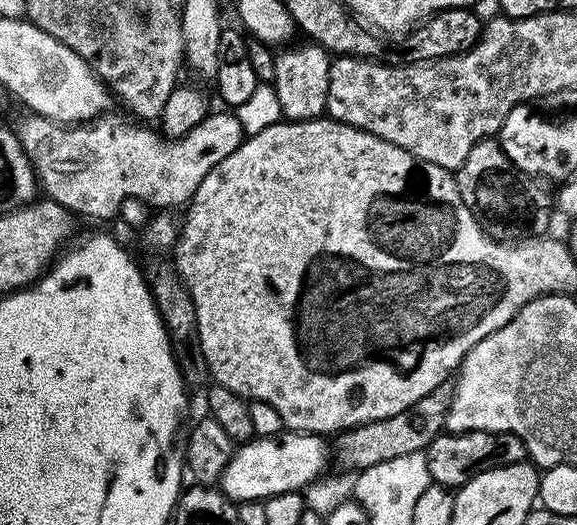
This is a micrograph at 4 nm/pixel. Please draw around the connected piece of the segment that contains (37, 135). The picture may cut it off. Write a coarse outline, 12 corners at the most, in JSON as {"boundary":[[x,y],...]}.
{"boundary":[[207,112],[164,139],[111,115],[16,132],[41,192],[79,218],[185,206],[247,138]]}

